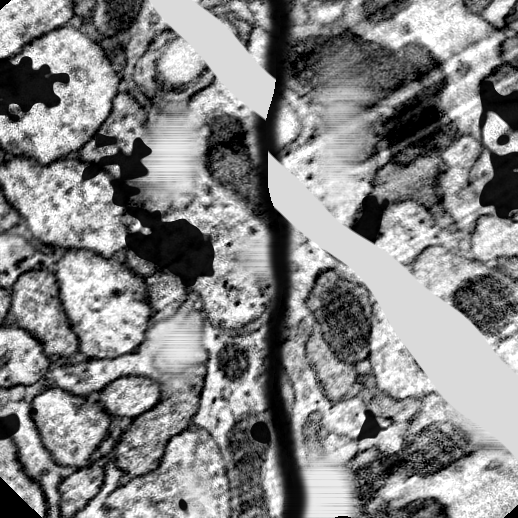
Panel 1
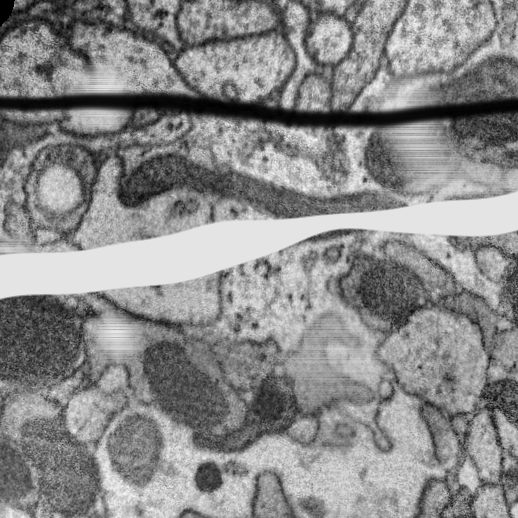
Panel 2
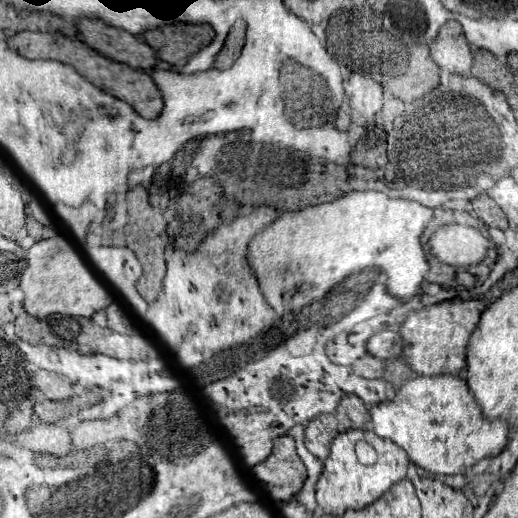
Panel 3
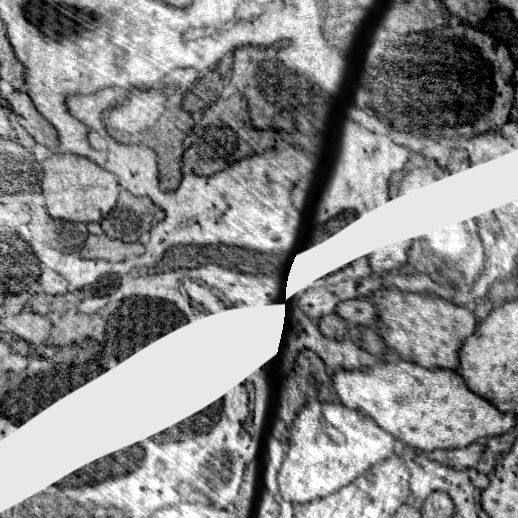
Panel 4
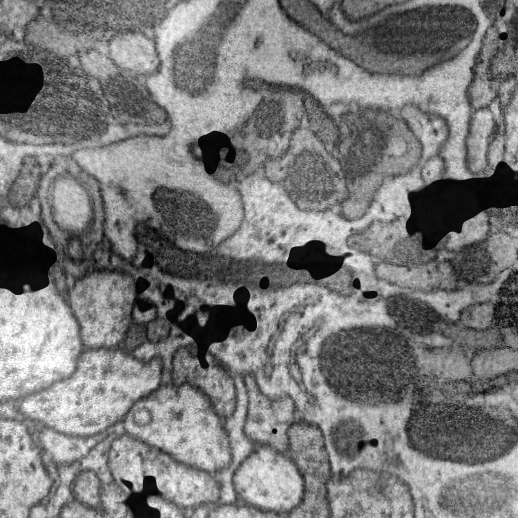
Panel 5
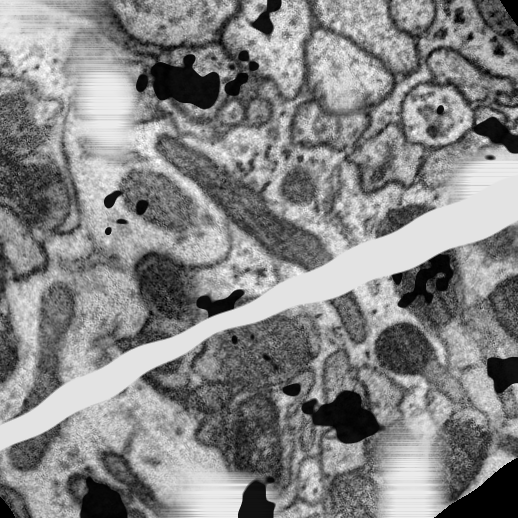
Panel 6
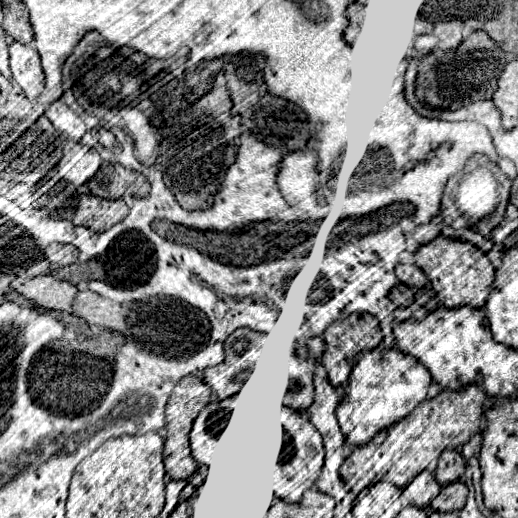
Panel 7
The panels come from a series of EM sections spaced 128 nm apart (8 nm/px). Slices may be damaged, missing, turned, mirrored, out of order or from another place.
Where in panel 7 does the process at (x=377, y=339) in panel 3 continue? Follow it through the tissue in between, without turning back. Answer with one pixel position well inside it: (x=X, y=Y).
(x=410, y=275)

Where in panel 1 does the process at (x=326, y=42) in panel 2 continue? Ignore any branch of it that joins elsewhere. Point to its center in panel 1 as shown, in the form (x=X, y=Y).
(x=127, y=397)

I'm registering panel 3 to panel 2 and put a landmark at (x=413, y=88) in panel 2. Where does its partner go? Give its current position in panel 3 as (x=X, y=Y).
(x=225, y=506)

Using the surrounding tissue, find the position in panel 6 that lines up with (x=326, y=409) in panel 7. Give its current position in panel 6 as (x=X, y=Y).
(x=380, y=112)

